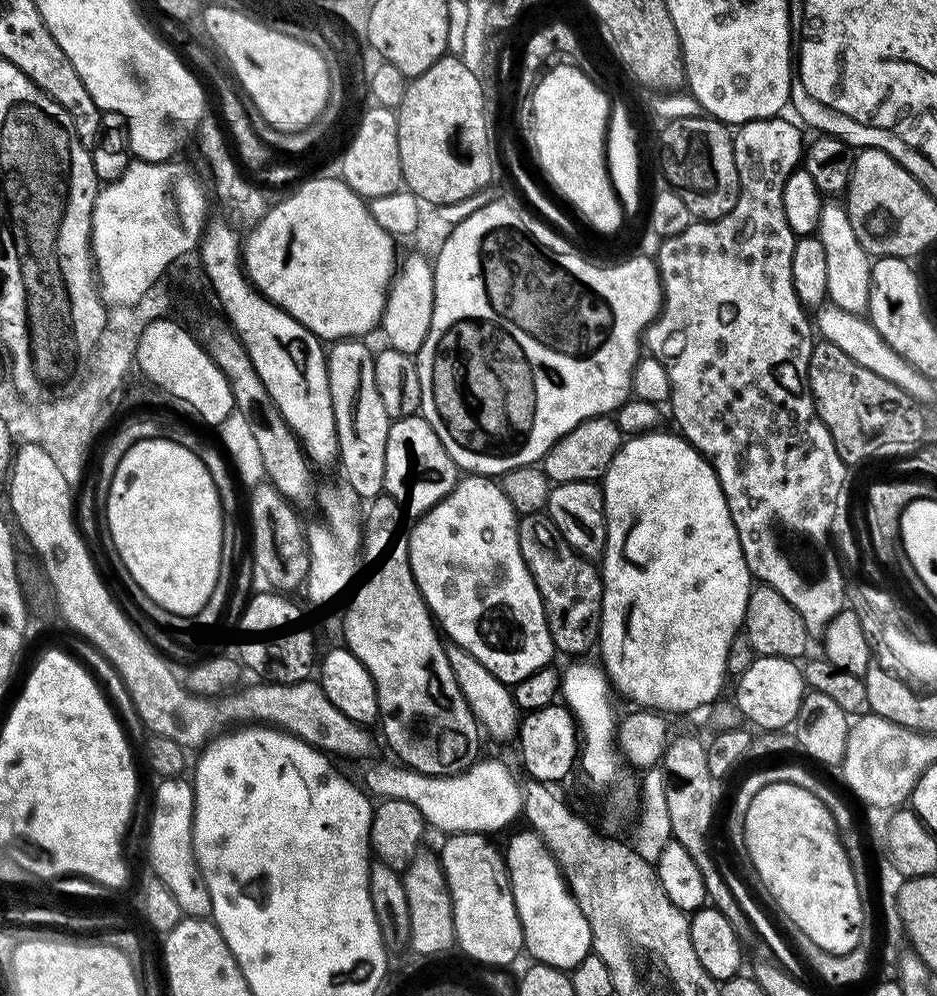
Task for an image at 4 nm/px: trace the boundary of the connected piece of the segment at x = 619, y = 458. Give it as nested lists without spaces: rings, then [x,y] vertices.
[[[653,430],[650,432],[641,432],[632,434],[621,443],[618,454],[614,454],[614,462],[610,462],[610,466],[606,470],[602,487],[604,489],[604,509],[606,510],[606,542],[604,543],[604,554],[602,557],[602,575],[604,578],[604,593],[602,594],[602,618],[600,619],[600,639],[598,641],[599,659],[602,661],[602,667],[608,674],[609,681],[617,693],[621,692],[628,700],[633,700],[633,705],[639,706],[644,710],[659,710],[661,713],[669,714],[668,712],[692,712],[695,708],[707,709],[709,706],[717,703],[721,699],[720,691],[724,688],[724,679],[729,679],[730,673],[728,670],[728,651],[732,649],[732,641],[737,639],[738,633],[741,631],[744,623],[744,615],[746,614],[746,602],[748,595],[752,593],[754,587],[754,577],[748,570],[748,563],[742,554],[742,546],[738,542],[738,534],[734,522],[730,518],[730,510],[728,503],[724,497],[724,491],[720,485],[720,479],[716,477],[716,472],[711,464],[704,459],[702,453],[697,448],[692,447],[683,436],[675,431],[664,432],[665,430]]]

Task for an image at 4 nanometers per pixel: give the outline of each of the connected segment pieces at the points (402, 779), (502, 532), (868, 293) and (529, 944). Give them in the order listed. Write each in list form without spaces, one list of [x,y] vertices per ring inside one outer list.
[[[477,759],[476,763],[461,772],[459,776],[427,776],[421,772],[414,772],[410,768],[401,766],[399,763],[372,764],[364,772],[363,787],[373,797],[385,800],[405,800],[423,814],[425,821],[432,824],[443,834],[455,834],[457,832],[479,832],[481,834],[493,834],[508,828],[517,819],[521,819],[524,811],[524,789],[521,781],[516,781],[516,776],[500,760]]]
[[[465,475],[457,479],[451,494],[413,524],[416,525],[413,528],[411,525],[408,532],[408,553],[414,582],[443,635],[451,643],[462,646],[462,650],[474,654],[490,674],[509,686],[522,682],[522,678],[530,678],[540,668],[549,667],[554,649],[548,619],[538,586],[534,586],[534,578],[522,558],[518,514],[499,483],[486,476]]]
[[[832,198],[822,206],[822,218],[818,230],[822,247],[826,250],[826,282],[828,283],[828,300],[842,310],[859,314],[867,313],[868,303],[872,300],[872,264],[873,257],[858,242],[854,235],[854,226],[850,226],[848,209],[839,199]]]
[[[535,830],[520,832],[506,847],[508,862],[508,876],[512,880],[512,893],[518,910],[520,925],[524,931],[524,946],[527,955],[532,955],[533,961],[549,964],[555,968],[571,970],[582,962],[592,952],[592,934],[590,922],[584,916],[572,889],[569,887],[565,873],[562,871],[560,861],[553,855],[551,849],[544,843],[543,837]]]

